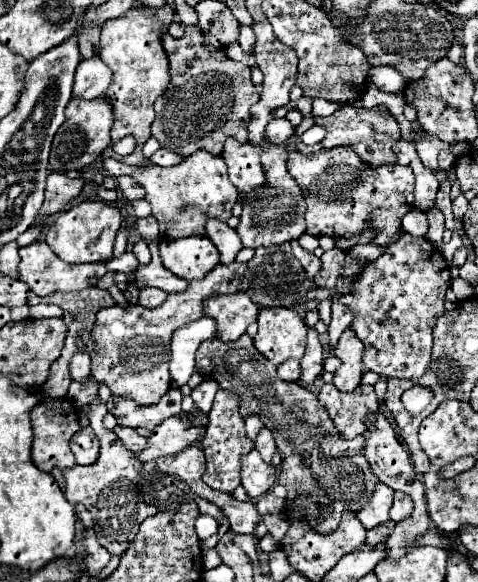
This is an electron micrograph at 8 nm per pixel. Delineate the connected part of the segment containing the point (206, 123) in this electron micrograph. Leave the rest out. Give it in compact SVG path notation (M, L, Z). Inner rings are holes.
M186 27L182 39L162 33L162 45L170 61L172 79L166 95L156 101L152 135L160 141L160 145L188 157L198 149L220 155L228 137L246 143L250 107L260 99L260 93L250 79L250 67L230 61L224 51L210 51L204 47L202 33L196 27Z

